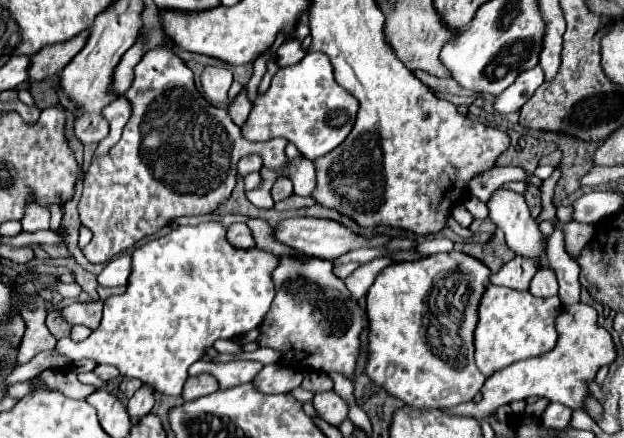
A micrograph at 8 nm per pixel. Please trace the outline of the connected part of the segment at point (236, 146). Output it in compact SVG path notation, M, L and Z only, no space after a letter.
M156 46L144 54L144 58L136 64L134 84L124 96L132 106L132 116L124 126L120 142L112 146L108 154L92 158L92 164L84 174L84 190L78 204L82 226L94 234L92 242L82 249L82 254L92 264L110 262L116 254L134 246L142 238L156 234L174 218L214 212L230 198L236 186L236 166L242 156L260 154L264 158L264 166L270 170L280 170L288 162L284 154L286 138L250 142L242 136L240 128L232 122L226 110L210 108L206 98L196 92L192 70L170 50L170 46Z

